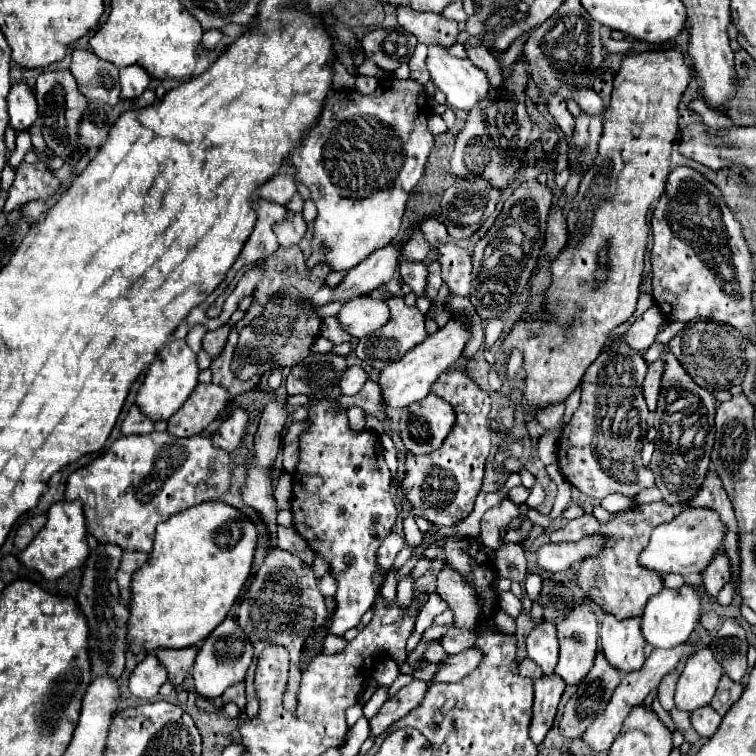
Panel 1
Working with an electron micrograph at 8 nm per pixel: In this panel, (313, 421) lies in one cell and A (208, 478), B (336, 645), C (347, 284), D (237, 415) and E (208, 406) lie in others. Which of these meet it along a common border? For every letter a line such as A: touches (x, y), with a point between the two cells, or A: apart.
A: apart
B: touches (334, 634)
C: apart
D: apart
E: apart

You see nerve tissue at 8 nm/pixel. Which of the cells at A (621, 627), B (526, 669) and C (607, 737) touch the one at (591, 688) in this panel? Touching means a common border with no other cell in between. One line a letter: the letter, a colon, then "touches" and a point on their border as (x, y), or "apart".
A: touches (610, 663)
B: apart
C: touches (605, 707)

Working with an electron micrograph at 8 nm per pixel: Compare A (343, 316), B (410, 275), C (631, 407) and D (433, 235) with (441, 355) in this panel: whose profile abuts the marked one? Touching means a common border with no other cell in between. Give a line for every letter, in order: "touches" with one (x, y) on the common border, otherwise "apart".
A: apart
B: apart
C: apart
D: apart

